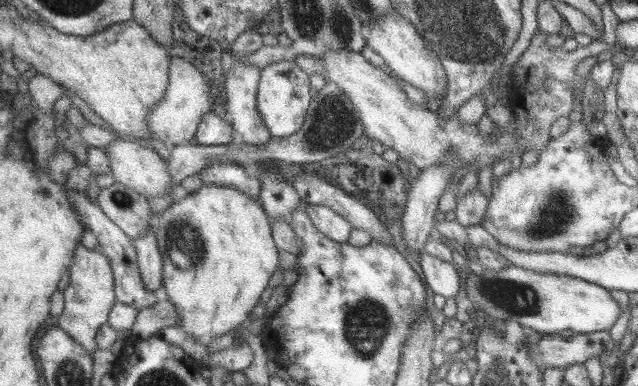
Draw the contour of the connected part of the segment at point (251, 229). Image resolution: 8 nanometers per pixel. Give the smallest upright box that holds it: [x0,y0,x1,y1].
[152,183,281,345]

